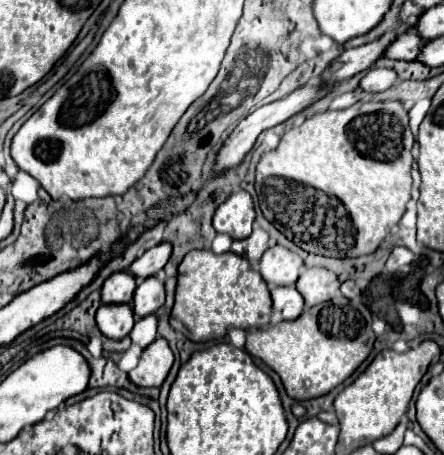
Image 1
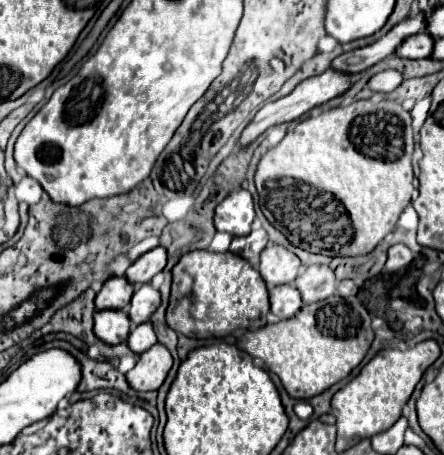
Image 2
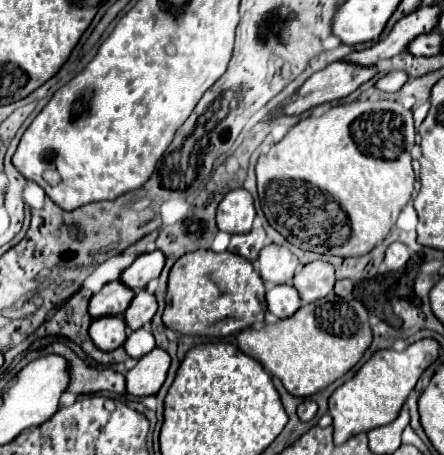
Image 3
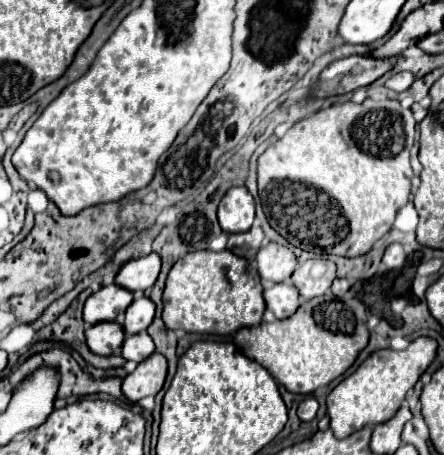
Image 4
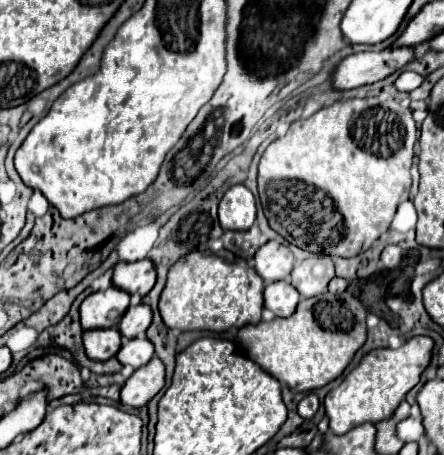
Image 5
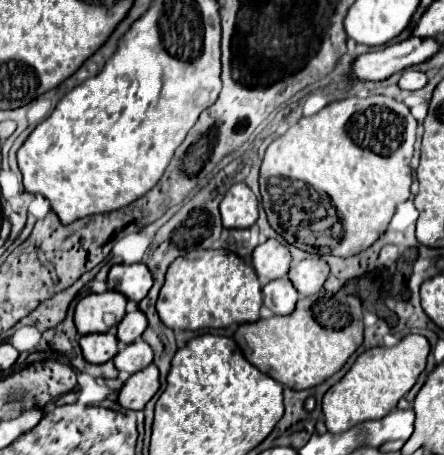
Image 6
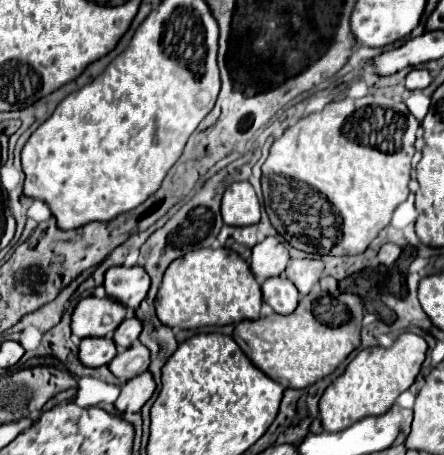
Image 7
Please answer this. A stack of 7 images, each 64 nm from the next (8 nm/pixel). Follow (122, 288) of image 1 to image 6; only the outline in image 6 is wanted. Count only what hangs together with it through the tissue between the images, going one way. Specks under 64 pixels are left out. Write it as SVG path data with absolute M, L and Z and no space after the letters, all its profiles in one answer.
M106 290L104 294L90 294L90 296L82 298L74 310L74 324L76 324L78 334L86 336L86 334L114 332L126 314L126 302L128 300L120 292L112 292L112 290Z

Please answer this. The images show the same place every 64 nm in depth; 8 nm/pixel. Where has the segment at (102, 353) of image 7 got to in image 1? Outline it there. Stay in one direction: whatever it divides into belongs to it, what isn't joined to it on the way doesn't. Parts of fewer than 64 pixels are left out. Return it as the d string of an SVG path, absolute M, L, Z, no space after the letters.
M112 304L112 306L100 306L96 312L96 324L100 332L110 340L122 340L130 334L134 326L132 306L130 304Z

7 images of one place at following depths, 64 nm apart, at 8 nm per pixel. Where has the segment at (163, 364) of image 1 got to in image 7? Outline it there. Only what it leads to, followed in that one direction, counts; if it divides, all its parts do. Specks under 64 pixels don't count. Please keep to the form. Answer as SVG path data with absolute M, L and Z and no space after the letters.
M144 372L140 376L128 380L122 386L122 392L120 392L118 400L114 402L114 406L118 412L130 412L130 414L140 412L140 408L150 400L154 390L156 390L156 384L154 384L150 372Z

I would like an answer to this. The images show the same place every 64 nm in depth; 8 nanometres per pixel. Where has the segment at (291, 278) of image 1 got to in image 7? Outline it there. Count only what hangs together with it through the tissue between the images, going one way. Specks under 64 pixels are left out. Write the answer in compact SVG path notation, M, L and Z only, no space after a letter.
M268 236L266 240L258 242L252 248L250 256L250 268L258 284L272 276L280 276L290 260L290 254L284 244L280 244L274 236Z

